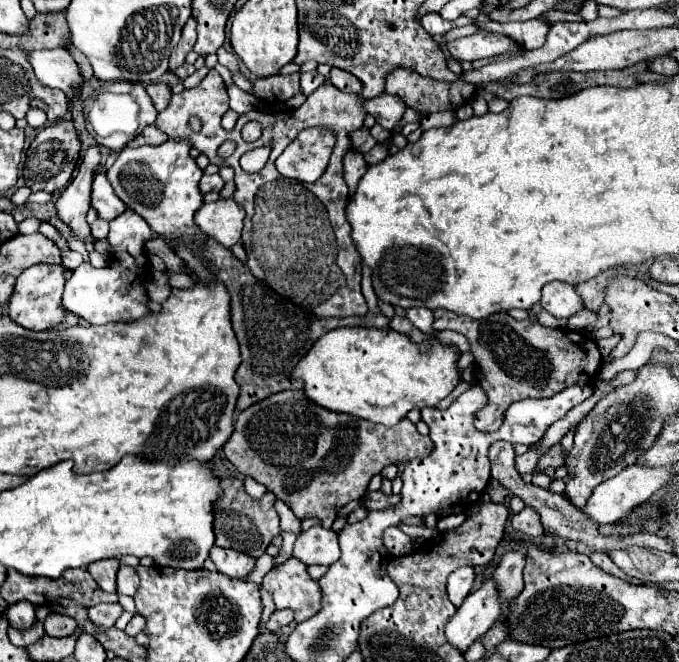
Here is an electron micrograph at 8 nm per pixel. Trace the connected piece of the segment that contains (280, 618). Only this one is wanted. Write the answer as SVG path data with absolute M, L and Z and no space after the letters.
M282 609L282 611L274 611L272 613L272 617L270 617L270 621L266 623L266 627L270 629L270 631L278 631L278 629L282 629L284 625L288 625L288 623L292 623L294 621L294 615L288 611L288 609Z

